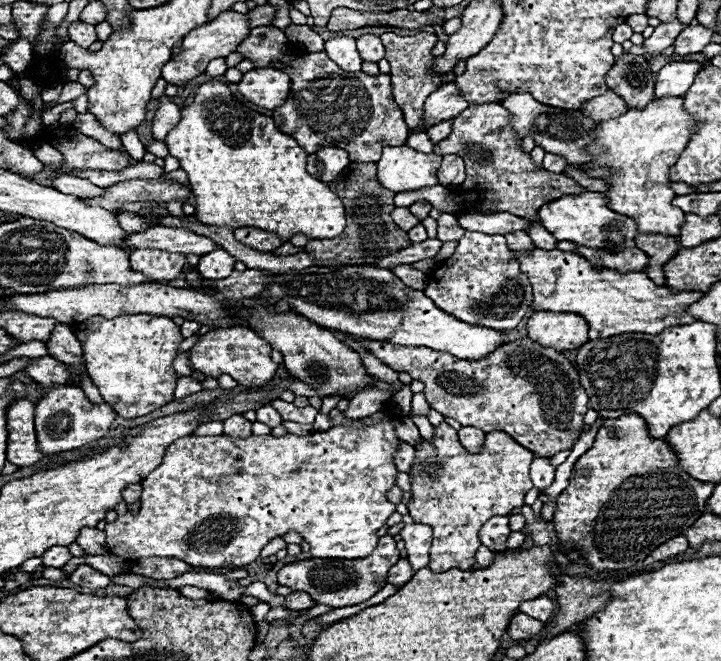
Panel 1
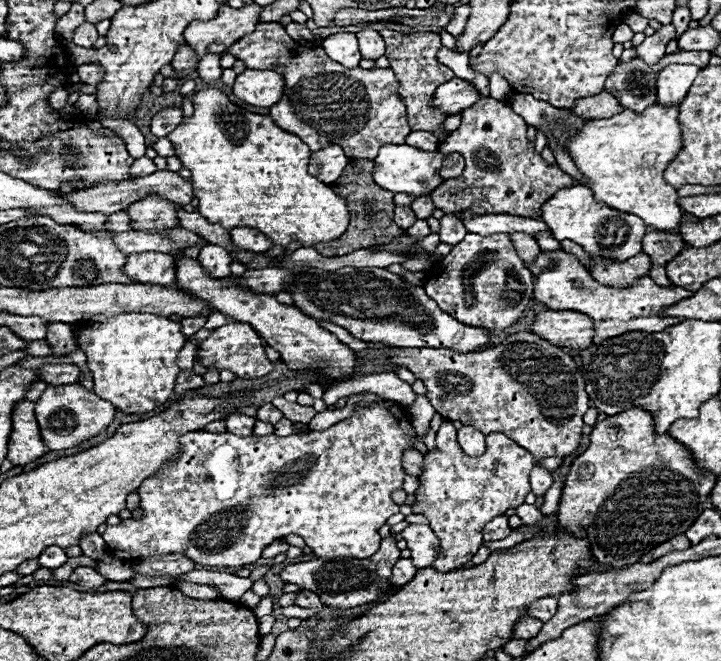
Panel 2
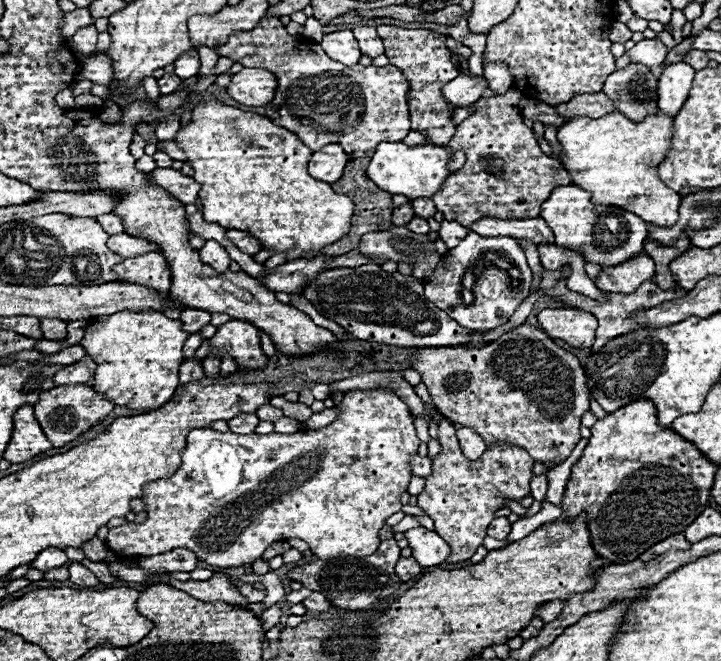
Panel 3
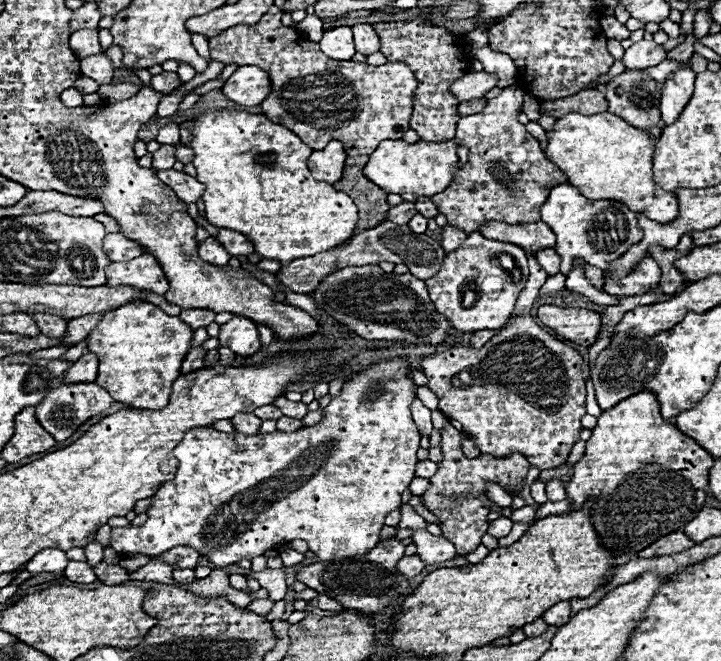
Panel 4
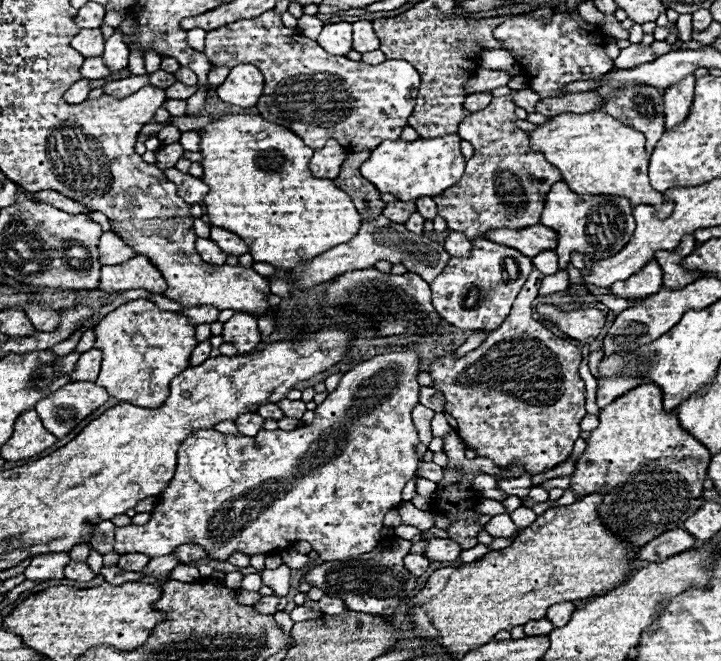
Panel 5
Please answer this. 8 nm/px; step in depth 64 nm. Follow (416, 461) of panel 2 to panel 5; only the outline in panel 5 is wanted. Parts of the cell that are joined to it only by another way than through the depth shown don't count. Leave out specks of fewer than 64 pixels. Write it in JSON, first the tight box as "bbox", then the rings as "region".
{"bbox":[420,462,444,482],"region":[[[422,462],[420,464],[420,476],[426,480],[432,480],[432,482],[440,482],[444,476],[444,470],[434,462]]]}

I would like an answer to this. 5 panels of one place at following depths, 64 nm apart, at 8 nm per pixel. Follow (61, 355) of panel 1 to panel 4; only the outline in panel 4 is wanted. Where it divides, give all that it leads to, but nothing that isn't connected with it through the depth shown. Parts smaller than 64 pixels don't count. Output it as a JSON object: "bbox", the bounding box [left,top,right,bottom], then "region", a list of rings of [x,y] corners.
{"bbox":[32,312,66,336],"region":[[[36,312],[32,316],[34,316],[34,322],[38,324],[42,334],[46,334],[46,336],[62,336],[62,332],[66,328],[66,320],[62,320],[60,316],[50,316],[50,314],[42,314],[42,312]]]}

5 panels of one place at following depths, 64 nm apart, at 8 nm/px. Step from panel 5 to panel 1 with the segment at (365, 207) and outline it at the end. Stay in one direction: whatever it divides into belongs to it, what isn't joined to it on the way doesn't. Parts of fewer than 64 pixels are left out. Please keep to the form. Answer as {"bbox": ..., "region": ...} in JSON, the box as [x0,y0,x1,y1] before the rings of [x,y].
{"bbox":[304,162,410,264],"region":[[[350,162],[342,174],[332,180],[330,190],[338,194],[344,204],[346,204],[346,216],[348,216],[348,226],[342,232],[342,236],[334,240],[308,240],[304,250],[314,252],[318,260],[324,262],[340,262],[340,264],[362,264],[368,260],[362,258],[376,258],[376,256],[386,256],[392,254],[400,248],[410,246],[410,240],[404,230],[400,230],[394,220],[392,220],[392,210],[394,210],[394,192],[386,192],[376,180],[376,164],[364,164],[364,162]]]}

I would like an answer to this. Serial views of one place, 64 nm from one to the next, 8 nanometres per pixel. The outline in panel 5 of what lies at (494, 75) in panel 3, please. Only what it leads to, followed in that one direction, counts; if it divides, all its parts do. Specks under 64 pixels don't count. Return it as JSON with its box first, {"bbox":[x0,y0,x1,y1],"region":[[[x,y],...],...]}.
{"bbox":[480,50,516,70],"region":[[[490,50],[482,54],[480,66],[486,70],[516,70],[516,60],[508,50]]]}

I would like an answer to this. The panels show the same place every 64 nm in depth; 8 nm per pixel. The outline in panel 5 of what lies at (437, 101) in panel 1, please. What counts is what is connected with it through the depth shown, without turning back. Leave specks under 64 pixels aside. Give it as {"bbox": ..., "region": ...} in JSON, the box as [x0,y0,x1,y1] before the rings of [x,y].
{"bbox":[466,68,510,94],"region":[[[478,68],[478,72],[466,82],[466,94],[472,92],[486,92],[486,90],[494,90],[498,86],[506,86],[510,82],[510,74],[502,72],[502,70],[486,70],[486,68]]]}

